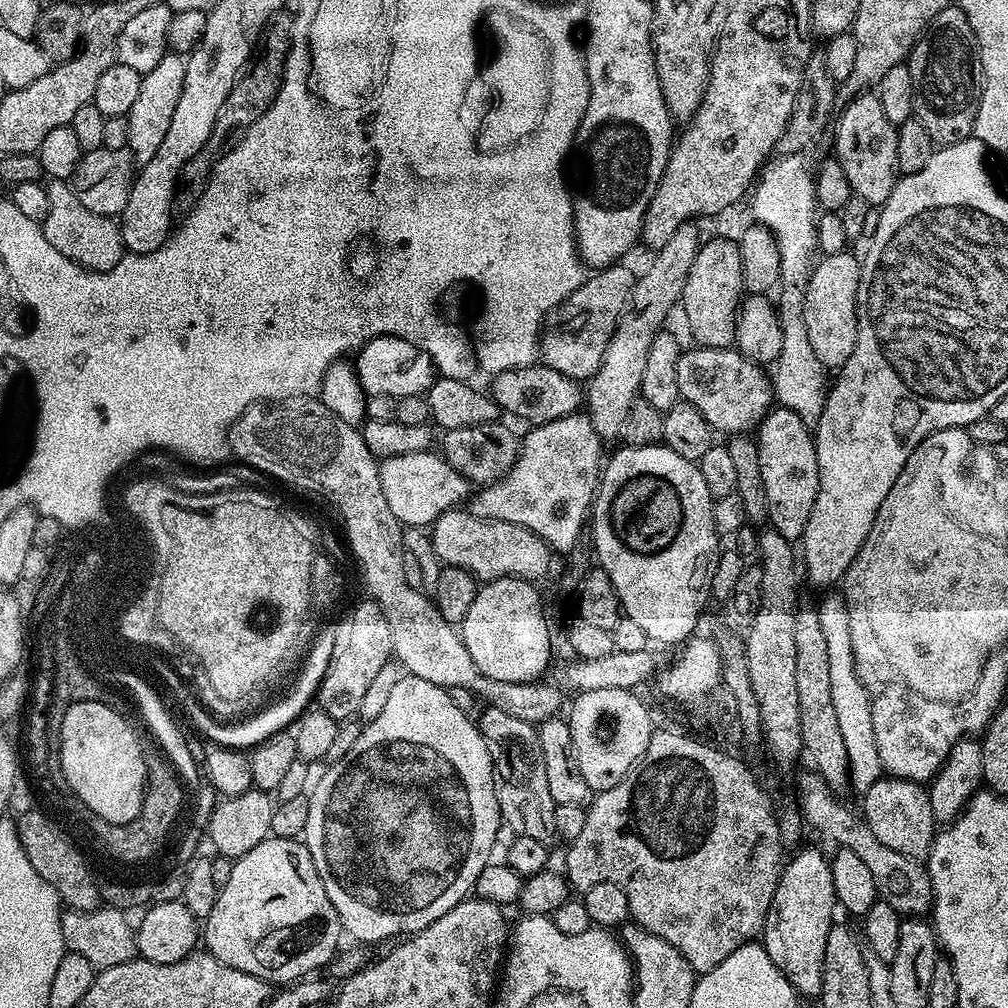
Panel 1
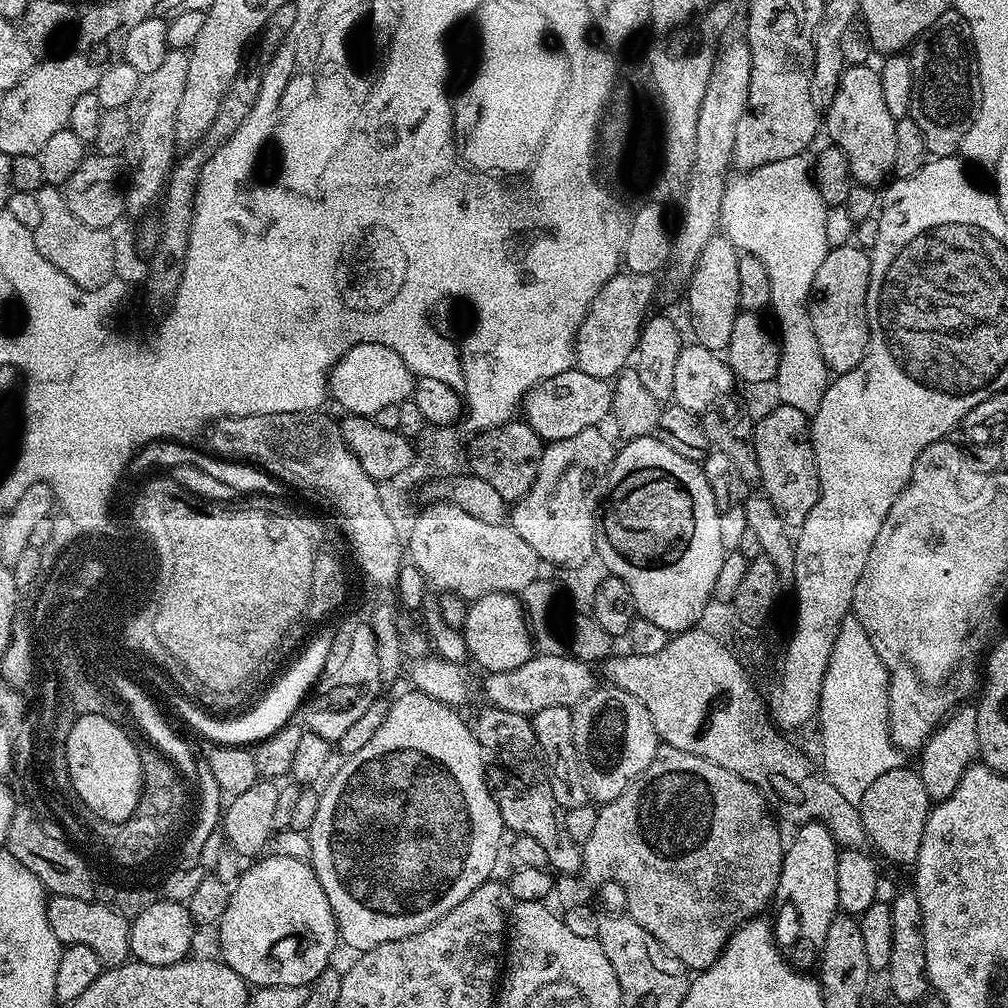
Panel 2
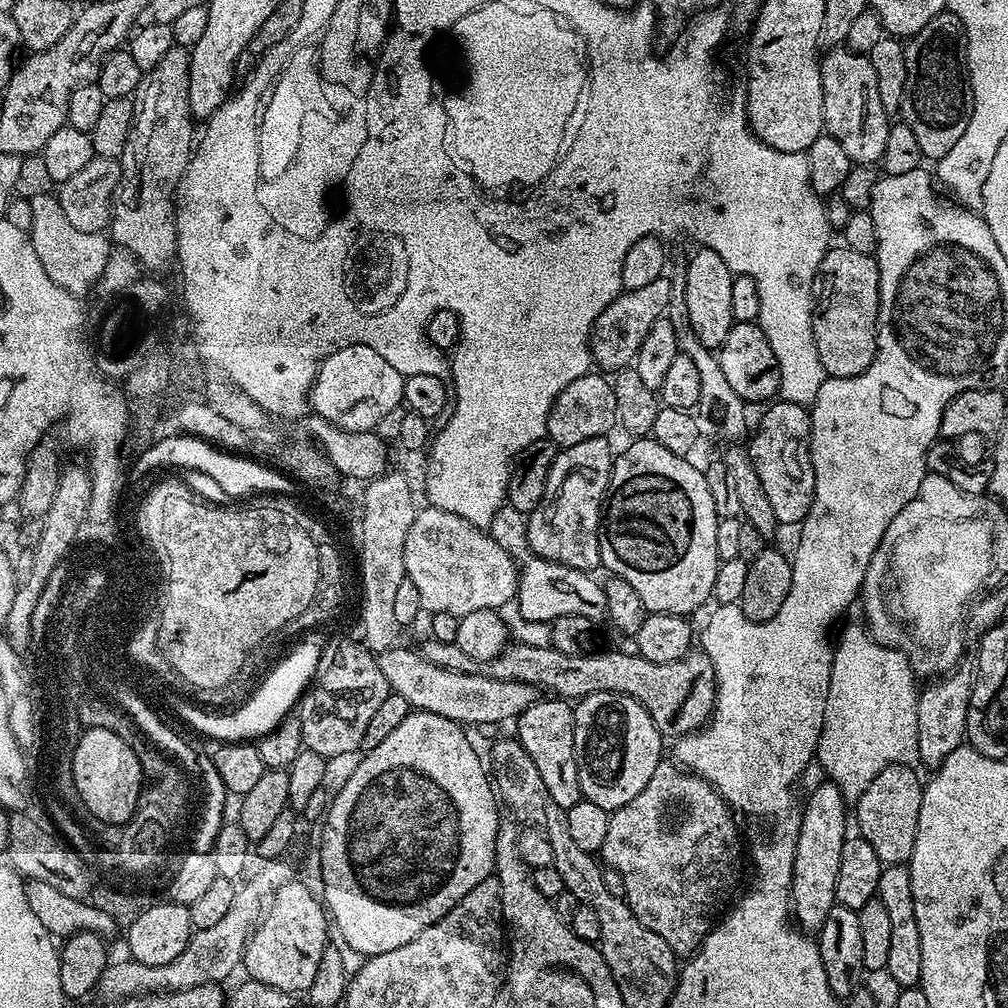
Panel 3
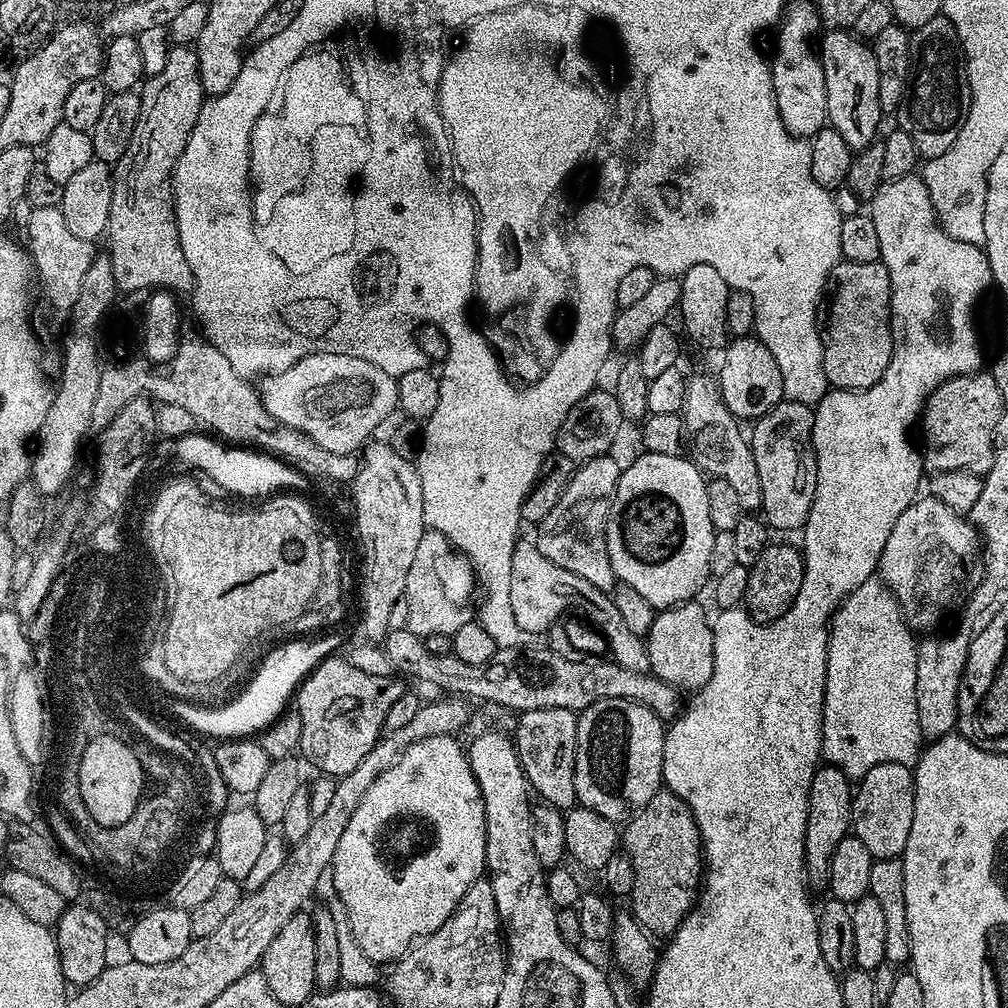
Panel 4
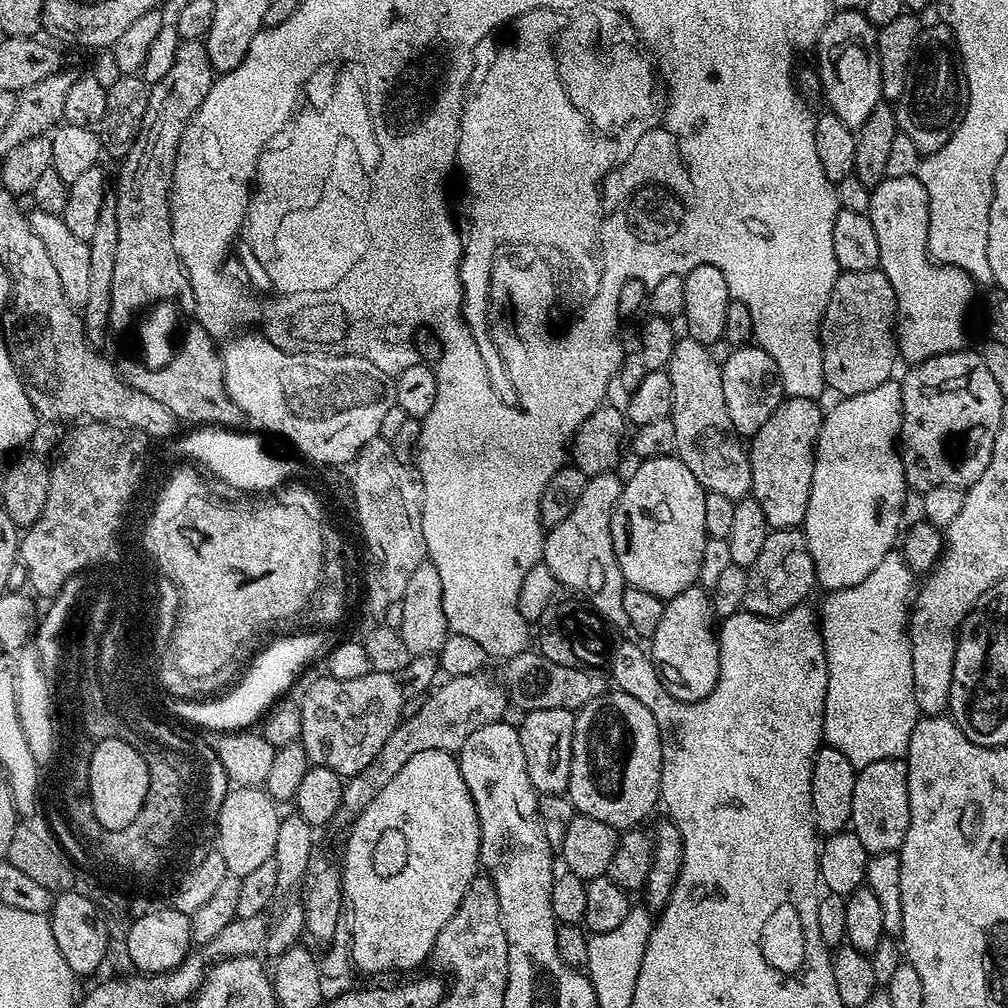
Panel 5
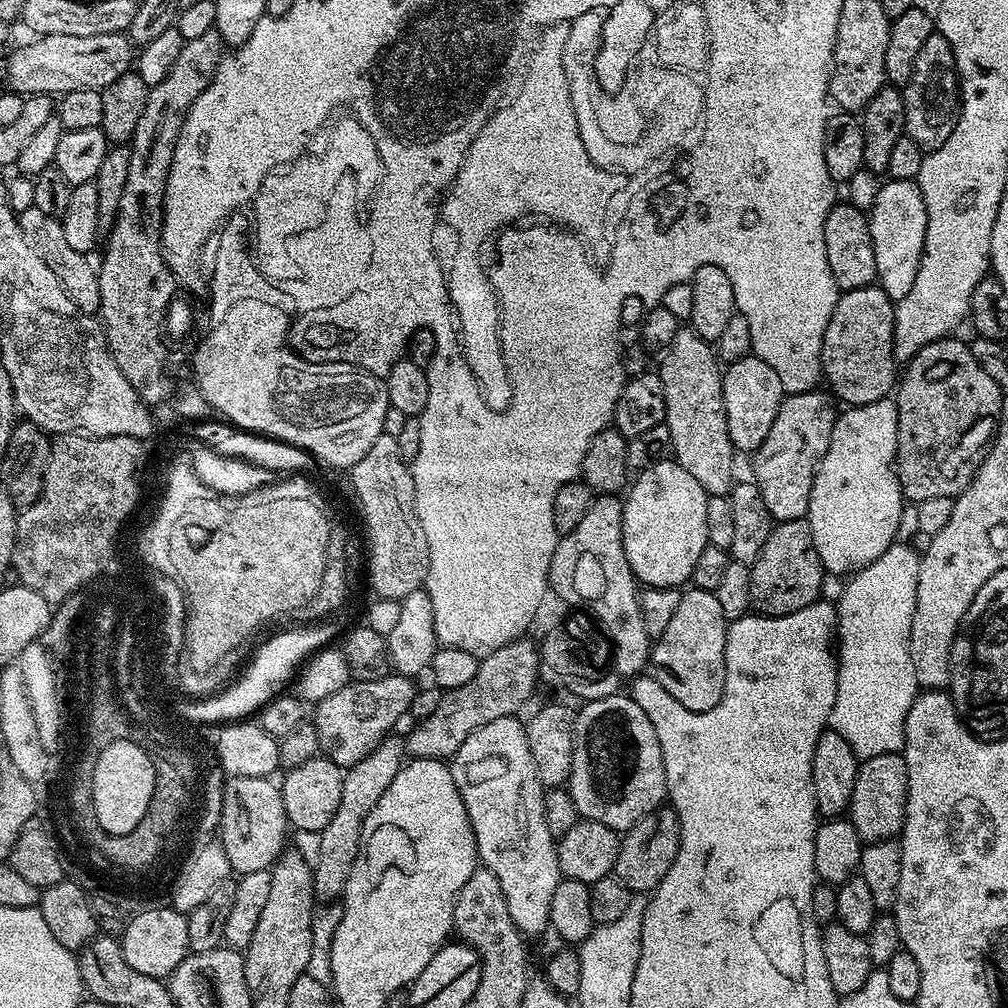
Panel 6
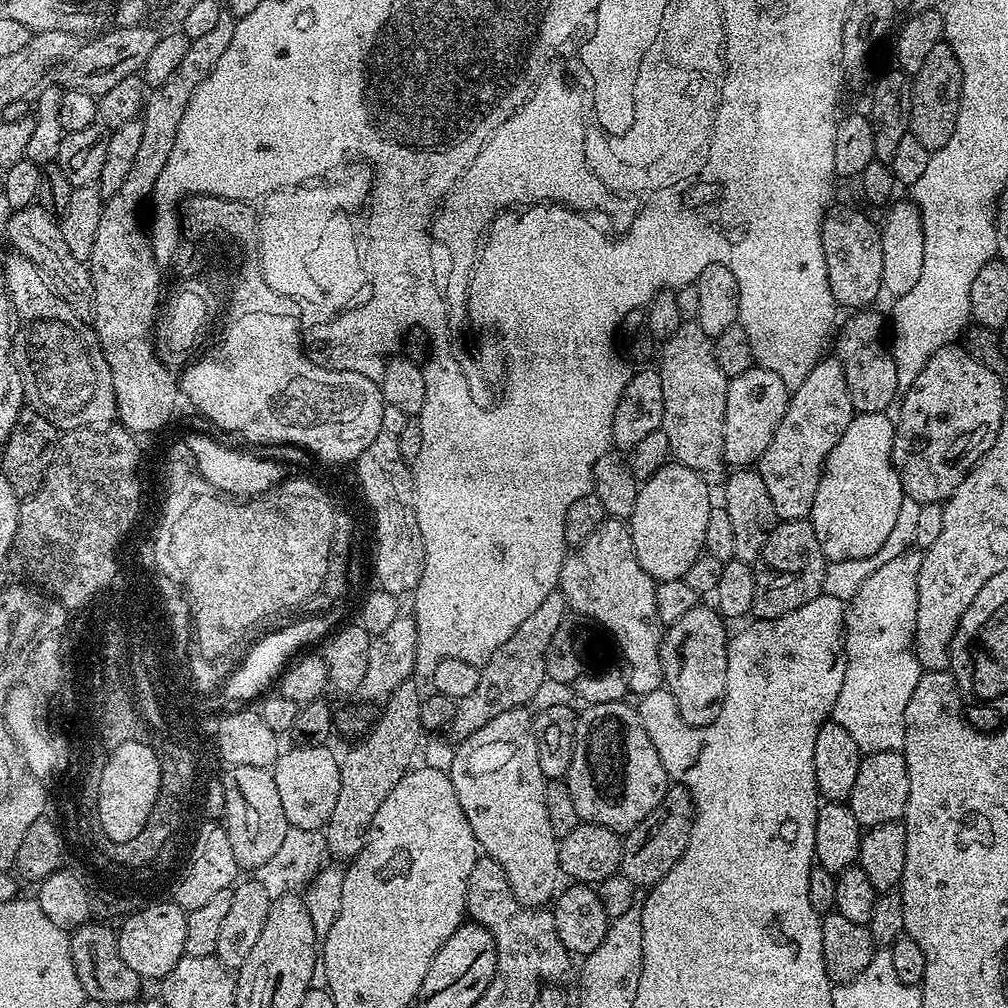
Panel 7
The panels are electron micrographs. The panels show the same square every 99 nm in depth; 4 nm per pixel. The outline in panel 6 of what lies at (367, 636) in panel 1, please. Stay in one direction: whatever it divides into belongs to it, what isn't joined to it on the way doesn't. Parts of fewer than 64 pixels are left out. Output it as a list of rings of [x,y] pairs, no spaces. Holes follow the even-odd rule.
[[[385,674],[376,680],[353,679],[330,698],[319,700],[314,723],[323,756],[345,770],[362,762],[395,729],[392,727],[409,715],[418,691],[417,685],[412,684],[415,683],[409,677],[399,674]]]

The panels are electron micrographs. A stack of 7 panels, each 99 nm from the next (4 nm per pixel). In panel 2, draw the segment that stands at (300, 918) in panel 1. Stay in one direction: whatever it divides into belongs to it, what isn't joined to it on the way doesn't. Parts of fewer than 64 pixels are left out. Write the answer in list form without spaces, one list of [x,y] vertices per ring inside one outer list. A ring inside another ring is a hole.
[[[267,856],[249,863],[252,865],[249,868],[247,865],[241,871],[239,880],[231,885],[230,906],[226,906],[226,914],[222,914],[218,925],[219,955],[223,963],[230,965],[249,985],[261,988],[309,985],[333,963],[332,951],[338,945],[336,919],[332,913],[330,898],[326,898],[326,890],[322,890],[322,882],[318,882],[316,872],[307,859],[299,860],[296,856]]]

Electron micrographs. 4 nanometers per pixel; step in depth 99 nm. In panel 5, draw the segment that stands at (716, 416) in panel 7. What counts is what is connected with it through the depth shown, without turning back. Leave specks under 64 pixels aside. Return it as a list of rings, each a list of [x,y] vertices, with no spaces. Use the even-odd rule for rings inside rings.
[[[680,338],[674,346],[674,354],[670,354],[666,371],[674,393],[674,406],[670,418],[674,422],[675,455],[686,466],[686,470],[690,470],[694,478],[698,478],[705,492],[723,494],[725,498],[738,501],[752,491],[752,471],[745,441],[732,430],[730,410],[726,410],[726,394],[722,394],[721,361],[712,357],[712,351],[707,344],[691,338]]]

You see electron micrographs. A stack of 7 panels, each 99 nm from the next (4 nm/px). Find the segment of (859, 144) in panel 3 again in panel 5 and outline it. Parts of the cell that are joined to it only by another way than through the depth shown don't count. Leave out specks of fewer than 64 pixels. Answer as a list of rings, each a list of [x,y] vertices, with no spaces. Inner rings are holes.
[[[845,8],[829,15],[814,49],[816,60],[820,63],[818,75],[822,96],[828,99],[827,111],[842,118],[842,122],[854,130],[859,130],[866,118],[870,118],[870,110],[882,102],[882,74],[876,57],[877,31],[863,11]]]

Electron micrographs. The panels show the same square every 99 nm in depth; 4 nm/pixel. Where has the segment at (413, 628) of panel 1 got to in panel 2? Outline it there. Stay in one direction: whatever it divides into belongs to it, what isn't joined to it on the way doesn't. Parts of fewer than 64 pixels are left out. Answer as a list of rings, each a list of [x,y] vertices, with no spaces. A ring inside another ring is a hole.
[[[323,411],[287,412],[286,414],[254,414],[223,416],[206,429],[207,451],[228,461],[260,460],[273,472],[296,484],[328,488],[331,496],[345,508],[351,523],[353,539],[364,568],[380,583],[397,581],[406,552],[402,535],[396,532],[391,517],[386,515],[380,498],[380,485],[366,474],[358,458],[348,448],[334,419]]]

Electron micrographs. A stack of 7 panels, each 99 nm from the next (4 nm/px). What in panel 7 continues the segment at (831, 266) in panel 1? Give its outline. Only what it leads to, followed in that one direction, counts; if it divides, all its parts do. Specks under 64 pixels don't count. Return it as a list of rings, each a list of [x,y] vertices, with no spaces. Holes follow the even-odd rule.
[[[856,310],[851,313],[852,316],[849,318],[848,321],[844,324],[844,329],[837,331],[834,336],[834,344],[836,340],[836,352],[834,352],[834,359],[840,363],[842,366],[842,374],[846,376],[846,390],[850,390],[850,402],[852,403],[853,409],[857,413],[862,412],[882,412],[887,413],[889,411],[888,407],[895,405],[898,400],[898,393],[901,391],[900,387],[898,386],[898,370],[894,366],[894,362],[892,361],[892,353],[890,351],[889,345],[886,343],[886,320],[879,316],[878,313],[872,312],[876,310]]]

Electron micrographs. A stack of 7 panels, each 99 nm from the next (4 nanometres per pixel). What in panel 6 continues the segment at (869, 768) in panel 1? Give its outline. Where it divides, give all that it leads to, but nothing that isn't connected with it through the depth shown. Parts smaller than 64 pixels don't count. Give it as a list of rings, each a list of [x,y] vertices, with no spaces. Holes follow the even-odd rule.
[[[897,542],[890,545],[877,560],[870,562],[870,566],[855,573],[845,588],[845,581],[831,574],[825,575],[820,587],[820,595],[825,601],[836,600],[841,595],[840,605],[836,608],[836,628],[834,624],[834,636],[838,641],[838,694],[834,698],[830,728],[850,742],[850,750],[860,760],[900,752],[904,746],[906,714],[910,714],[910,706],[918,694],[914,658],[910,658],[910,630],[916,609],[920,558],[919,551],[915,552],[910,545]]]

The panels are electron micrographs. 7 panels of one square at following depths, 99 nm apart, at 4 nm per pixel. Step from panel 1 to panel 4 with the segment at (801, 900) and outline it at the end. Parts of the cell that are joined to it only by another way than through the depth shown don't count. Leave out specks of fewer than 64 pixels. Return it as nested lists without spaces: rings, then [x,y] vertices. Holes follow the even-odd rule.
[[[825,763],[817,767],[812,779],[812,789],[808,799],[808,821],[806,822],[806,854],[804,861],[808,875],[813,881],[827,881],[830,870],[830,858],[834,858],[834,849],[844,836],[849,835],[852,826],[853,781],[842,770]]]

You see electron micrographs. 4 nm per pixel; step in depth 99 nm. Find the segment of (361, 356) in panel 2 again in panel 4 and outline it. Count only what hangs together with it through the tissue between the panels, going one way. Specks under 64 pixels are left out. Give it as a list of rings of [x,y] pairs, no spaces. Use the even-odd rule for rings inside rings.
[[[319,352],[302,358],[290,370],[265,375],[259,381],[258,393],[278,423],[301,431],[322,446],[318,434],[334,434],[334,420],[344,420],[346,410],[390,406],[390,411],[397,411],[396,382],[397,377],[357,356]]]

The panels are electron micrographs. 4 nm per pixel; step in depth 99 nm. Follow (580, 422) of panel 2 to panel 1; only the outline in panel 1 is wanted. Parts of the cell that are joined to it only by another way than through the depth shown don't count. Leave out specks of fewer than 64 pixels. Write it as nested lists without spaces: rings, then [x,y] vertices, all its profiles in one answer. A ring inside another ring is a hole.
[[[537,362],[524,368],[508,369],[491,377],[491,399],[495,400],[497,409],[513,412],[520,420],[529,420],[529,425],[545,424],[563,416],[571,416],[582,404],[582,388],[577,381],[566,374],[549,368],[543,362]]]

